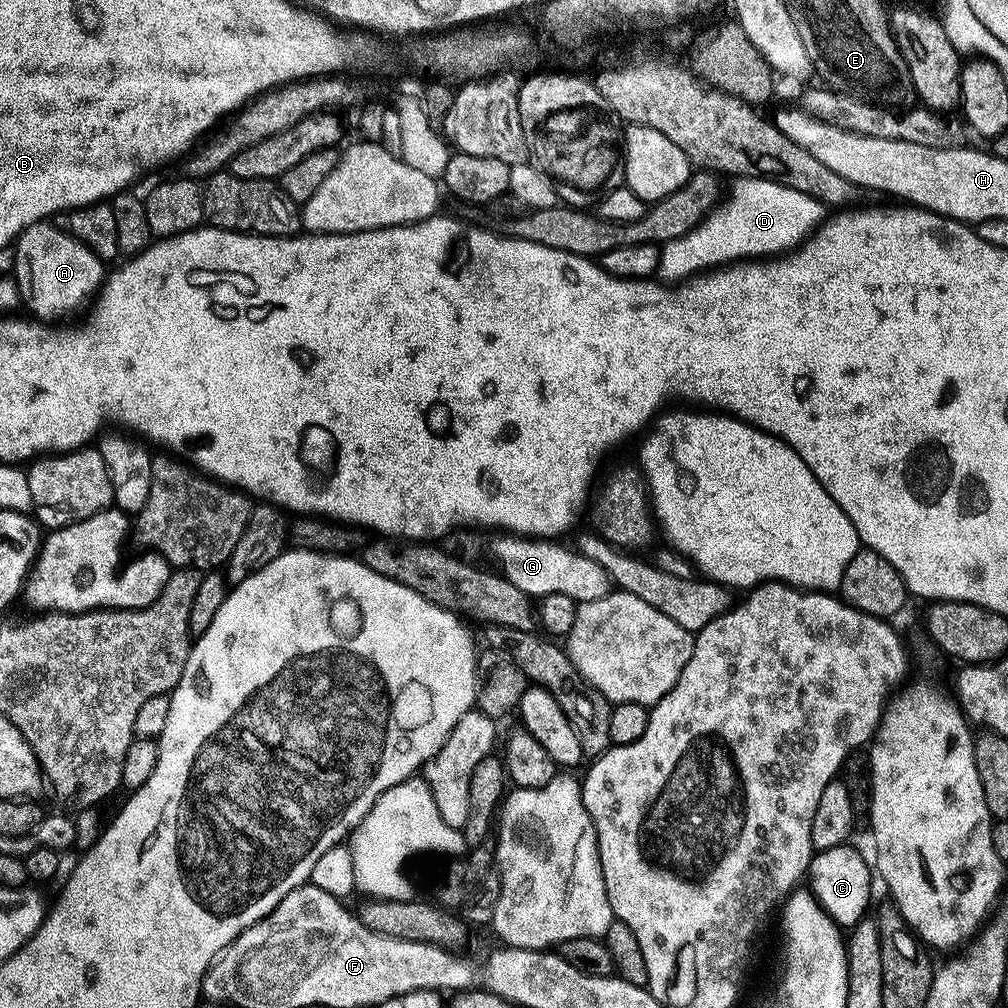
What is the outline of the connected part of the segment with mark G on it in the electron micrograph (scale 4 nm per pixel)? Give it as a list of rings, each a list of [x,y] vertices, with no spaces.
[[[526,538],[520,548],[504,548],[504,560],[499,563],[502,574],[518,590],[538,600],[550,595],[565,595],[581,605],[598,602],[613,592],[613,580],[602,566],[560,544],[563,543]]]

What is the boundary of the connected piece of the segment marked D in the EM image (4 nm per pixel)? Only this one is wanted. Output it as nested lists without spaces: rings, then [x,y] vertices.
[[[740,178],[733,184],[736,185],[732,193],[729,196],[727,193],[723,203],[709,212],[692,232],[663,245],[658,273],[661,281],[680,286],[725,266],[783,258],[795,252],[804,241],[812,239],[816,229],[825,223],[824,205],[810,198],[810,194],[798,194],[798,190],[759,178]]]

